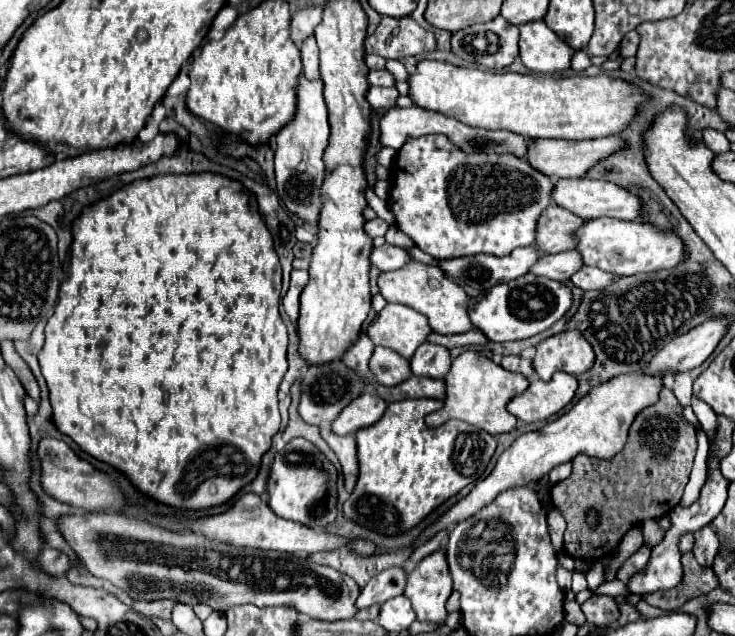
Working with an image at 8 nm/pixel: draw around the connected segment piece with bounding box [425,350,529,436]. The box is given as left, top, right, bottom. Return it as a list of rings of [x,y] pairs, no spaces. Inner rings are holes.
[[[465,350],[461,352],[453,364],[449,374],[445,376],[445,404],[441,410],[431,412],[425,418],[425,424],[429,428],[437,428],[441,424],[445,424],[447,420],[463,420],[471,426],[477,426],[481,430],[487,430],[491,436],[509,432],[515,428],[517,418],[511,416],[505,406],[511,398],[515,398],[517,394],[525,392],[529,386],[529,380],[521,374],[513,374],[503,370],[499,364],[495,364],[493,360],[489,360],[487,356],[481,356],[473,350]]]

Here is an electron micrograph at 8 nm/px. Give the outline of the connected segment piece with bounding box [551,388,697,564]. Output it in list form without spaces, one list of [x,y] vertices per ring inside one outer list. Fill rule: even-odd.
[[[665,388],[655,406],[647,406],[637,414],[629,428],[627,444],[615,458],[597,460],[579,454],[579,458],[573,458],[571,476],[551,486],[551,500],[567,520],[565,550],[569,556],[593,564],[609,556],[629,528],[647,518],[661,518],[679,504],[693,468],[697,438],[693,424],[683,418],[681,404],[671,394],[673,392]],[[587,508],[601,512],[601,522],[595,530],[585,524]]]

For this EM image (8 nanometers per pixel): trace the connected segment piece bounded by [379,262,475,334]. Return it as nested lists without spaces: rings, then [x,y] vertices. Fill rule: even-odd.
[[[409,262],[401,270],[395,272],[383,272],[379,276],[379,290],[387,302],[397,302],[411,306],[413,310],[421,312],[429,318],[429,326],[433,332],[439,334],[461,334],[467,330],[473,330],[469,320],[469,296],[467,292],[453,280],[449,280],[443,270],[437,266],[425,266],[421,262]]]

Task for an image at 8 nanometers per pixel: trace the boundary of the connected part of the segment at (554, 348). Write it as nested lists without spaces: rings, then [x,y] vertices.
[[[567,330],[555,334],[537,344],[537,354],[533,358],[535,372],[541,380],[549,380],[555,372],[567,372],[579,376],[587,372],[595,362],[591,344],[583,338],[579,330]]]

